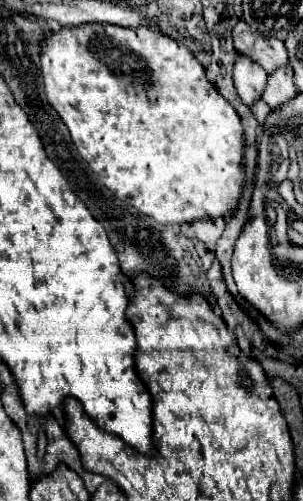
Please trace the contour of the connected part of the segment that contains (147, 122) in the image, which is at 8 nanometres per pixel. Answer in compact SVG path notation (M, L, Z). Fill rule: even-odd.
M84 23L84 27L62 27L60 31L46 33L40 41L40 67L42 83L48 103L66 123L70 137L80 153L80 157L98 175L102 185L106 185L118 199L134 205L142 215L156 219L158 223L190 223L198 219L224 219L228 217L242 193L242 123L234 107L216 91L216 87L206 79L206 71L196 55L180 41L160 33L152 27L112 27L110 23Z

